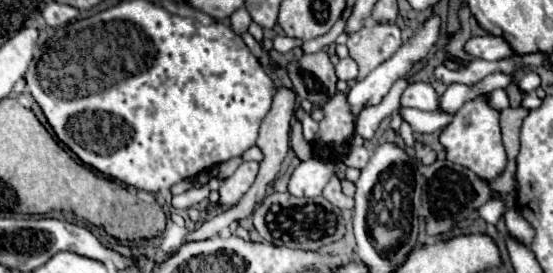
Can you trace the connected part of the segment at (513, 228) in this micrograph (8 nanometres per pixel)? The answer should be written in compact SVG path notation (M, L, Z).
M513 208L513 210L507 210L505 222L507 222L507 232L509 232L513 238L521 240L521 242L527 244L527 246L533 242L535 230L531 230L531 224L529 224L515 208Z

